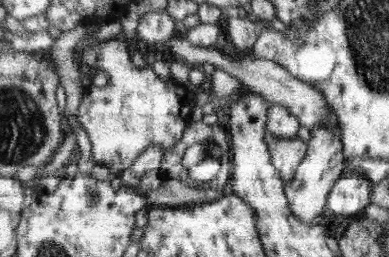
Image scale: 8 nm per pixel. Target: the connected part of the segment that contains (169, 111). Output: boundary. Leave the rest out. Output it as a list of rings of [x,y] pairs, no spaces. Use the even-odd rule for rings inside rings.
[[[140,16],[138,20],[138,25],[135,29],[136,38],[141,43],[142,47],[141,48],[142,59],[146,63],[143,68],[136,67],[135,65],[133,65],[133,63],[131,63],[131,56],[133,54],[133,51],[130,44],[128,44],[128,42],[126,42],[125,39],[117,39],[117,40],[113,39],[111,41],[106,41],[105,43],[95,43],[89,45],[83,44],[82,47],[80,48],[79,61],[81,63],[87,64],[88,66],[92,65],[98,66],[101,70],[104,70],[108,73],[108,77],[110,80],[109,83],[102,88],[94,88],[94,87],[87,88],[87,94],[82,99],[77,114],[77,118],[80,121],[80,125],[82,129],[85,131],[91,145],[90,152],[94,165],[91,168],[91,170],[88,172],[89,176],[93,177],[94,179],[99,179],[101,181],[106,181],[106,180],[110,181],[114,177],[120,176],[123,170],[130,169],[133,163],[135,163],[135,160],[145,151],[145,149],[151,147],[152,145],[162,145],[164,147],[164,153],[165,153],[169,148],[172,148],[173,145],[175,145],[184,136],[185,128],[187,128],[192,121],[191,113],[193,113],[193,108],[195,107],[196,104],[195,102],[196,93],[194,92],[194,89],[191,86],[186,87],[185,85],[180,85],[177,82],[175,82],[173,79],[165,81],[165,77],[161,77],[161,73],[155,73],[155,71],[153,71],[153,69],[151,68],[151,64],[154,61],[158,60],[163,61],[163,59],[157,59],[157,53],[161,53],[161,57],[165,57],[163,53],[169,53],[169,55],[173,54],[173,57],[175,57],[175,54],[169,50],[169,47],[166,45],[165,41],[159,41],[159,43],[149,43],[149,41],[145,41],[143,37],[140,37],[139,25],[141,25],[141,23],[143,23],[143,16]]]

